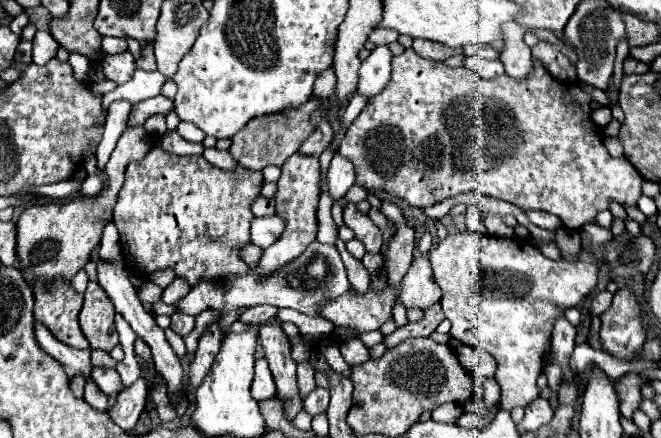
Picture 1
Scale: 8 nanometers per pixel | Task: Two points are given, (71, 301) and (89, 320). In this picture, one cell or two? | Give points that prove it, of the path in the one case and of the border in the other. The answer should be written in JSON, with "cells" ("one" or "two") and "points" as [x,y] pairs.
{"cells":"two","points":[[83,294],[83,305],[79,314],[79,324],[82,328],[82,333],[84,333],[85,338],[88,340],[88,343],[90,344],[90,349]]}

